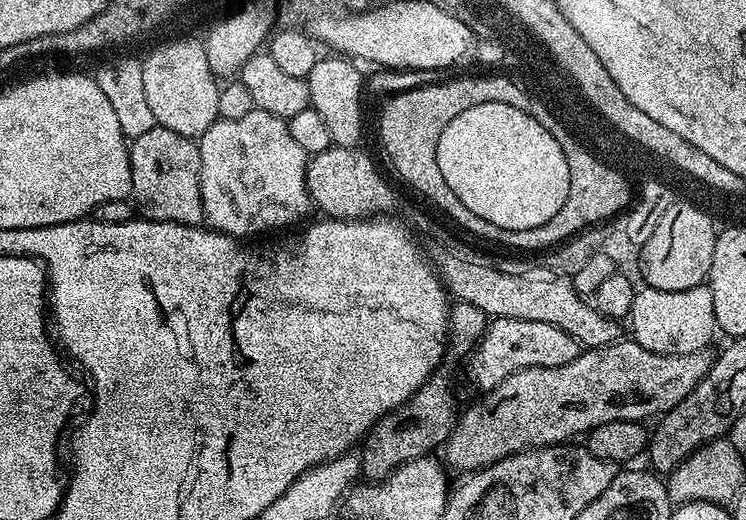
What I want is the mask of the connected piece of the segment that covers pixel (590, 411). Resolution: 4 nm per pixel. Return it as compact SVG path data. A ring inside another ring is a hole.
M621 338L614 344L607 344L604 348L589 348L581 351L578 358L574 358L574 362L566 362L566 366L550 366L549 368L517 368L514 374L510 374L496 388L491 388L489 392L483 393L477 404L472 404L468 409L463 409L462 415L457 419L456 425L452 433L448 435L448 440L442 446L442 460L449 469L457 468L463 474L471 474L479 469L487 468L489 464L497 464L506 456L513 456L515 452L522 452L529 448L546 448L553 444L562 444L573 439L575 432L587 434L593 428L602 426L606 422L618 422L619 420L634 420L637 422L647 421L647 416L651 418L659 417L661 414L668 412L674 406L678 406L678 402L682 402L682 398L686 398L686 394L690 394L690 390L694 390L694 386L698 386L698 382L702 382L702 378L706 378L706 374L710 370L710 366L715 362L717 353L711 347L703 348L697 352L690 354L678 354L677 356L667 356L666 354L654 354L650 350L646 350L646 346L638 346L635 340L631 338Z

